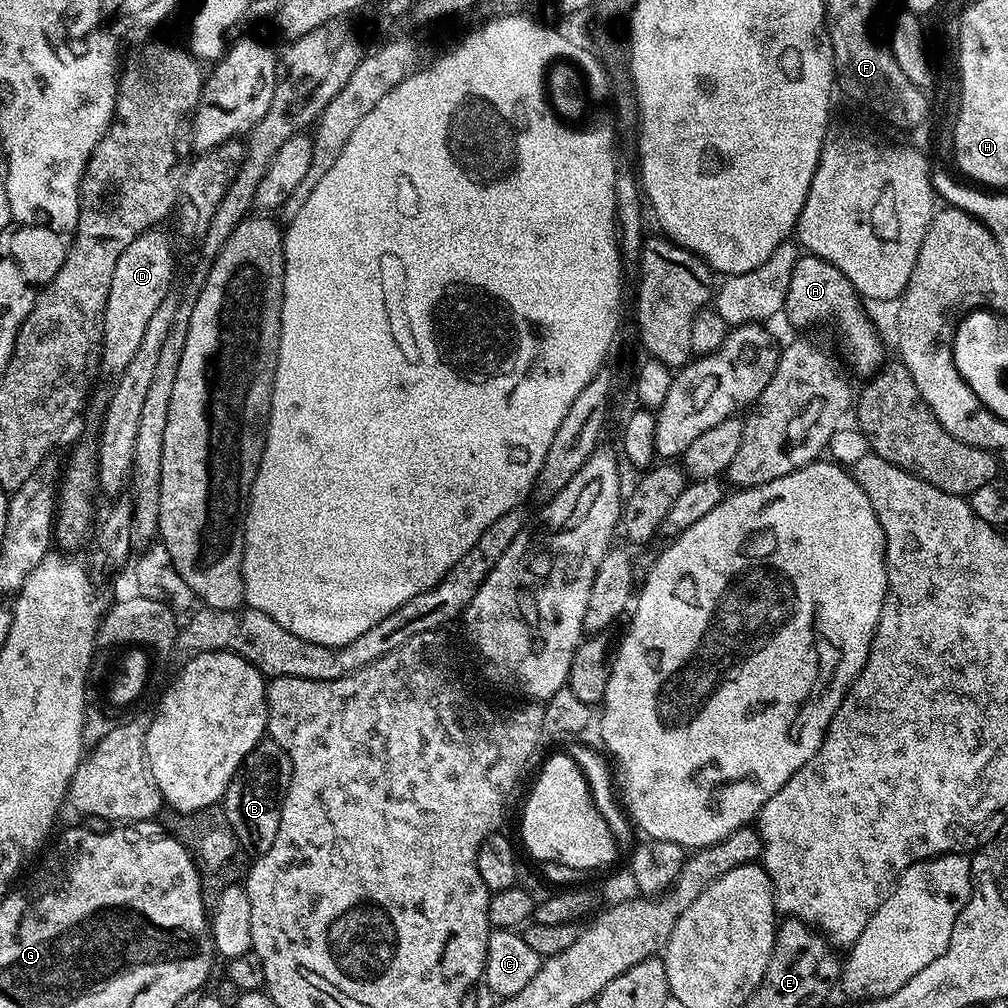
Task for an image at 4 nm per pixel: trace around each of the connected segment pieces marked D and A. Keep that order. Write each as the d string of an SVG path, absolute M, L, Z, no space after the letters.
M159 227L149 228L148 231L136 236L126 250L118 258L118 266L114 266L114 278L110 278L110 294L106 298L104 311L104 342L100 346L99 375L115 378L123 374L126 366L130 366L134 354L138 354L138 346L142 346L142 337L146 334L146 326L154 310L162 306L162 302L170 295L168 288L172 284L172 240L166 233L160 232Z
M804 254L790 274L783 315L788 316L789 322L796 328L808 328L811 324L836 324L836 332L840 335L840 344L844 347L849 366L863 378L871 378L880 371L886 357L880 345L880 336L867 310L860 304L864 305L861 295L841 270L818 256Z

